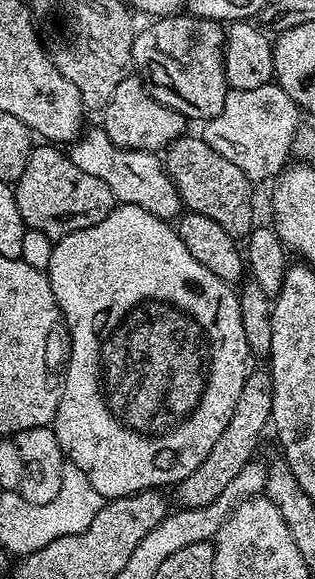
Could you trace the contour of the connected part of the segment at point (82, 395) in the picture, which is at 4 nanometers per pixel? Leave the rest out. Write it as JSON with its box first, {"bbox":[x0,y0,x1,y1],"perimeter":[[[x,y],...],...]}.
{"bbox":[45,203,252,501],"perimeter":[[[127,203],[115,206],[104,221],[57,240],[51,249],[51,261],[45,272],[58,307],[62,310],[62,317],[66,320],[68,332],[68,358],[61,385],[62,396],[52,424],[65,458],[75,463],[80,473],[92,481],[92,489],[96,489],[96,493],[100,493],[106,501],[135,495],[138,491],[166,489],[166,486],[169,488],[184,481],[184,477],[188,477],[188,473],[195,471],[204,457],[212,453],[212,445],[216,445],[224,433],[224,425],[228,425],[234,416],[236,401],[240,401],[240,389],[244,389],[246,384],[252,356],[248,349],[248,337],[244,337],[244,325],[240,321],[238,291],[216,277],[212,269],[200,265],[200,261],[188,253],[184,241],[180,241],[177,230],[167,220],[157,219],[152,213]]]}

